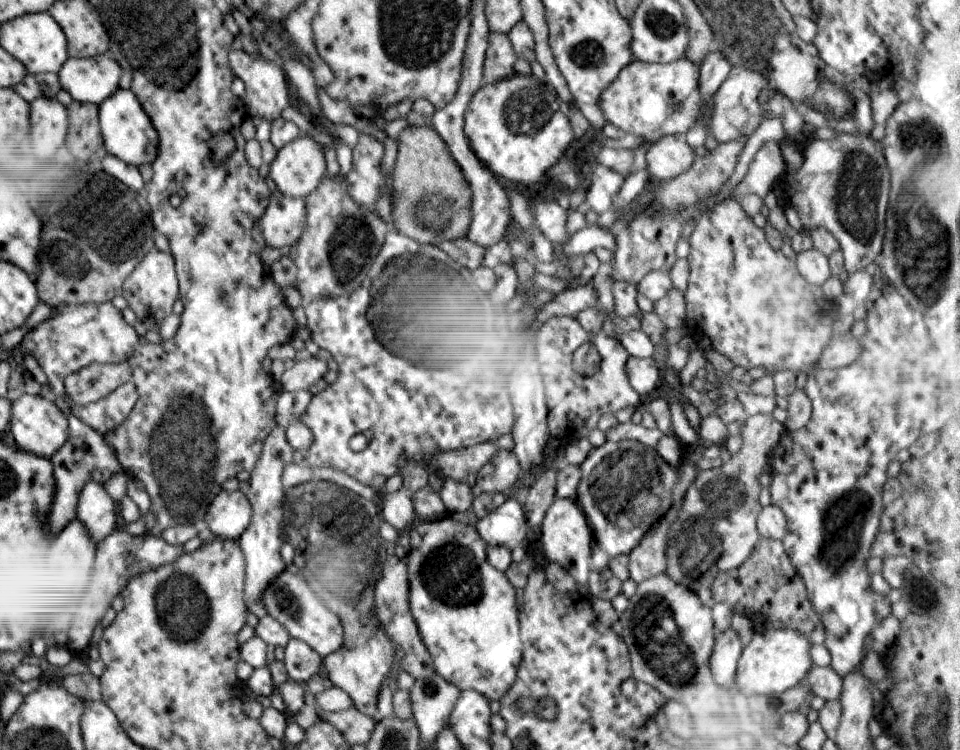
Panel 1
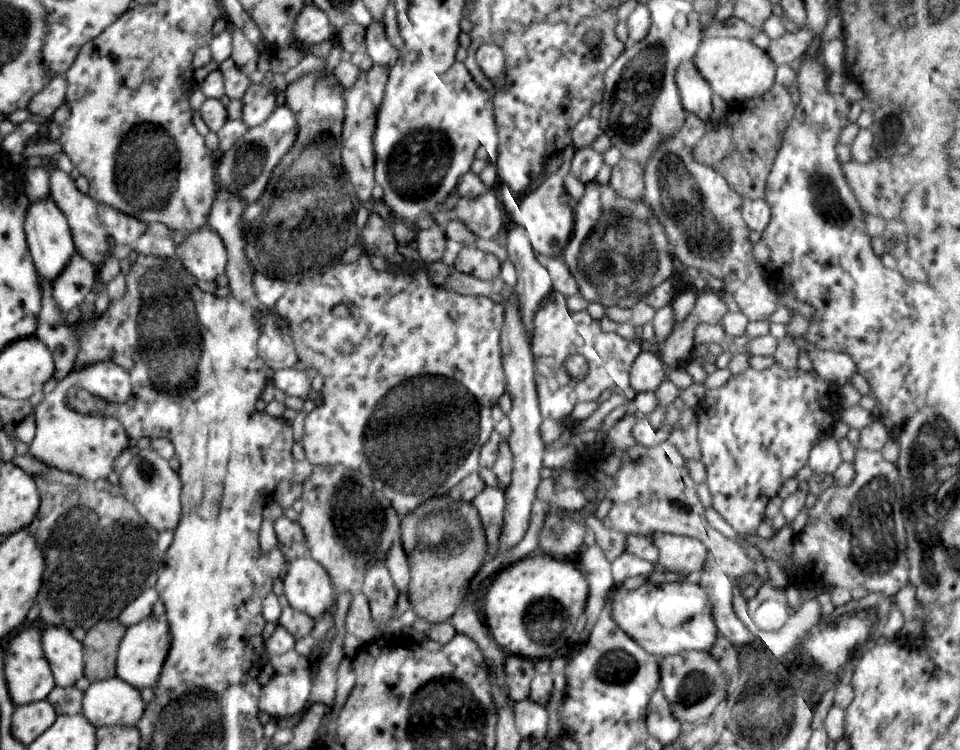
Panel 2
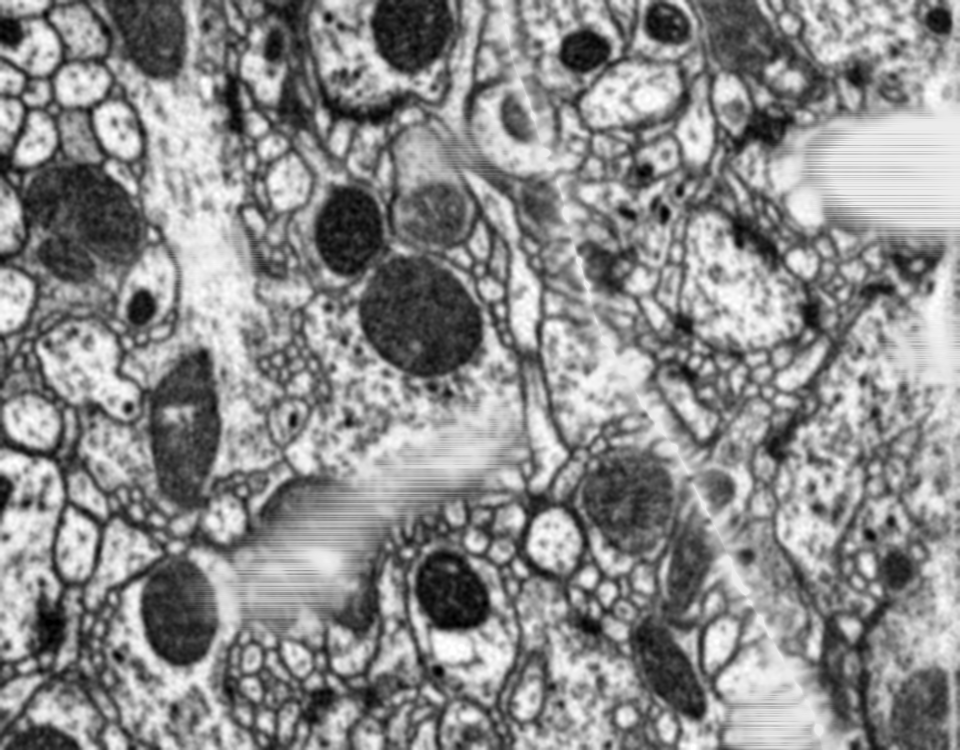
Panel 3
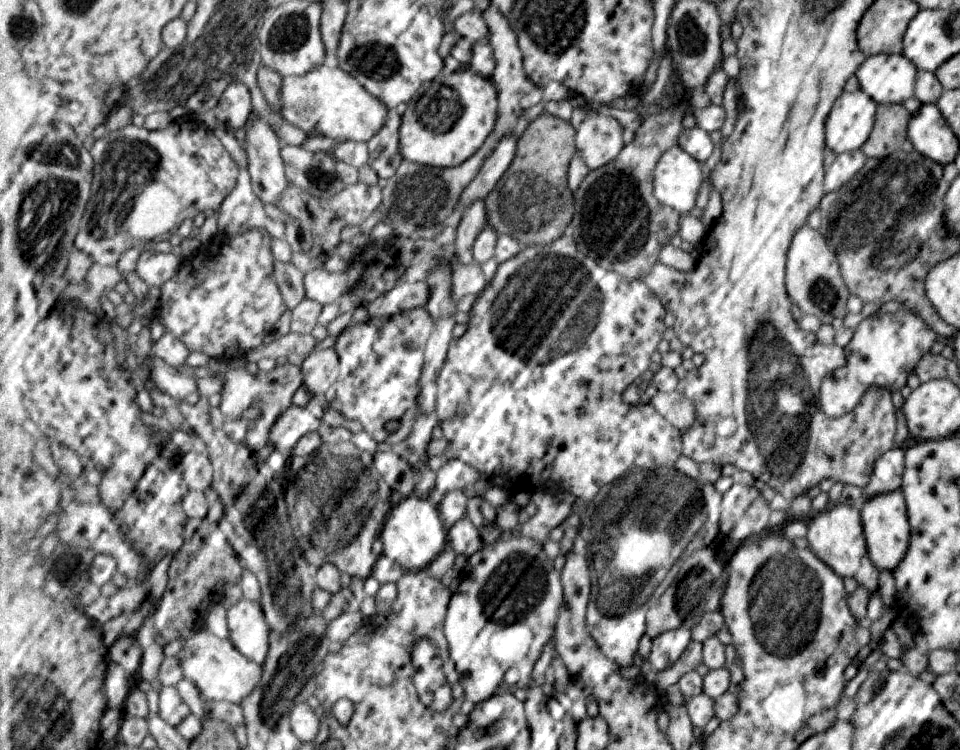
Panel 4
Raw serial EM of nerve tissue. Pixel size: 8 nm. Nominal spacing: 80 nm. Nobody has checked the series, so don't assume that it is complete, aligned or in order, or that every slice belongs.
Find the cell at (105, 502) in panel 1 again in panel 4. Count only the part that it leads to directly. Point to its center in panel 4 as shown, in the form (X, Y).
(886, 474)

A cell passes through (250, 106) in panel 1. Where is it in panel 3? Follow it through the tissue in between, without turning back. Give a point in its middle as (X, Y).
(264, 68)

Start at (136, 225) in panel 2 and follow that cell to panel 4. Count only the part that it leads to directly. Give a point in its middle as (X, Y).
(835, 537)

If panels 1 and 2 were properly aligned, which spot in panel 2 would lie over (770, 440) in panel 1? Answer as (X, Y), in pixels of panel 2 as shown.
(767, 290)

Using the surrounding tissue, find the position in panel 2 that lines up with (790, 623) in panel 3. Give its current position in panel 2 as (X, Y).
(769, 99)

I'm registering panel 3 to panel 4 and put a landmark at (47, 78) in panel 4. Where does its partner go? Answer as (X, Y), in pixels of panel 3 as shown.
(909, 71)

